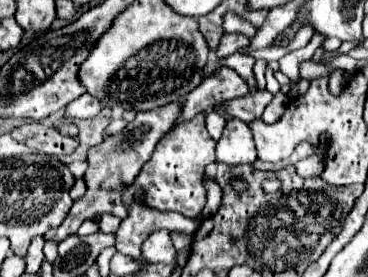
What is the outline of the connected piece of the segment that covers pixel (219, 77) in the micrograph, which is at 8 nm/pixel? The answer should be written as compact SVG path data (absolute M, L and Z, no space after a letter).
M221 67L213 75L205 77L197 89L187 93L181 103L181 113L175 121L175 127L185 121L191 121L195 115L203 113L209 107L217 107L223 101L245 97L247 91L247 83L233 69Z

